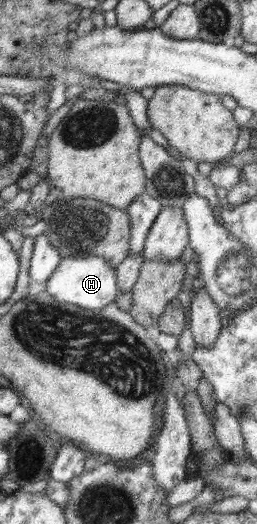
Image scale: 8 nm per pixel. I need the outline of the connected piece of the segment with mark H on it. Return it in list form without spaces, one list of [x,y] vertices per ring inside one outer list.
[[[101,256],[62,258],[55,272],[45,284],[46,292],[55,297],[59,303],[70,303],[83,309],[99,311],[116,301],[119,295],[115,269]]]

